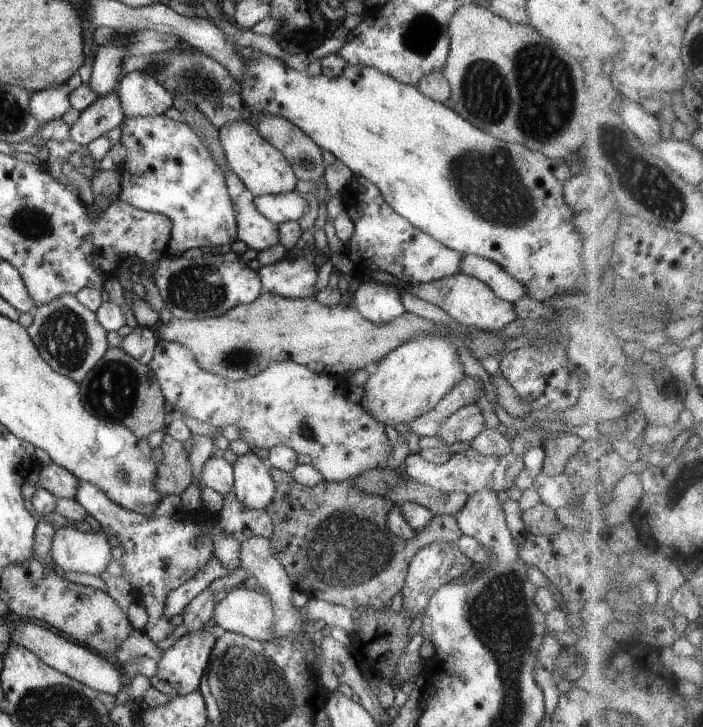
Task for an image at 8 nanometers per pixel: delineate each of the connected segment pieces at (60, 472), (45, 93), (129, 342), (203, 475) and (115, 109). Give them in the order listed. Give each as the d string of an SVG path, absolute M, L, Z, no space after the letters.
M54 462L44 464L40 470L39 486L51 492L57 498L74 498L80 486L79 480L68 470L56 466Z
M65 83L31 93L30 110L38 126L44 126L50 120L58 120L70 110L70 91Z
M138 325L123 338L121 350L138 360L144 366L149 366L154 356L154 349L158 344L156 329Z
M212 456L204 463L200 472L200 485L209 486L226 496L233 492L234 469L232 465L222 457Z
M118 80L118 86L116 86L116 90L114 90L112 94L108 94L108 96L104 96L104 98L98 97L94 103L81 112L78 120L70 126L70 140L72 142L87 146L90 142L96 140L96 138L106 135L106 132L110 132L110 130L122 124L125 116L122 106L120 106L118 88L120 88L120 80Z

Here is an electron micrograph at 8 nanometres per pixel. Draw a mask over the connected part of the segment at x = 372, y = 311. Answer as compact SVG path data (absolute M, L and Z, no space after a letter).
M362 279L360 286L354 291L353 302L366 320L378 326L392 322L406 312L401 301L402 295L402 290L398 290L396 286Z

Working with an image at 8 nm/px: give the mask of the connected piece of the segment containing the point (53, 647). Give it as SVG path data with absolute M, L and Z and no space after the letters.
M7 616L7 621L14 621L14 628L11 631L11 642L22 646L26 650L33 652L44 664L54 668L68 678L88 686L90 690L104 692L116 696L122 688L122 675L105 657L96 655L96 652L88 650L86 646L68 639L56 630L46 627L38 622L29 622L28 620L16 619Z

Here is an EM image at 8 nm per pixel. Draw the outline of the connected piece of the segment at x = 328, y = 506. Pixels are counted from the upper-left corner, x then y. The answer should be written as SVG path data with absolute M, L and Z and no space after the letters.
M271 468L270 474L272 474L272 478L274 479L274 488L276 488L276 494L274 494L273 502L270 502L270 504L264 508L264 510L266 510L266 512L270 515L270 518L272 518L272 522L274 524L274 534L271 536L270 544L272 544L273 549L276 549L276 556L278 556L280 564L284 566L286 574L290 576L290 580L292 580L295 590L306 594L306 596L310 599L322 599L332 604L342 605L344 608L368 606L376 610L380 610L380 608L384 608L384 606L389 605L392 597L401 591L401 588L405 583L411 558L418 550L420 550L420 548L422 548L422 546L426 546L426 544L430 544L430 542L459 543L460 537L463 535L460 528L458 528L456 516L452 516L452 514L435 515L434 518L432 518L430 525L417 533L414 540L406 542L406 540L398 538L398 536L396 536L387 526L388 513L392 510L392 508L394 508L394 504L391 502L390 498L386 498L386 496L382 495L368 494L368 492L365 492L360 488L356 488L356 486L354 486L354 482L352 482L352 479L340 481L324 480L316 484L316 486L307 487L299 482L296 482L296 480L292 478L291 473Z

